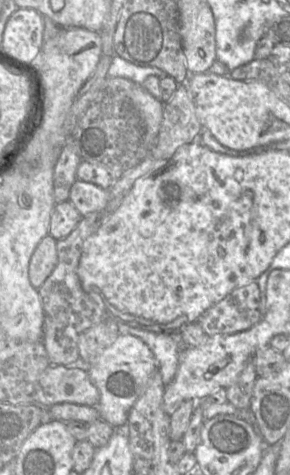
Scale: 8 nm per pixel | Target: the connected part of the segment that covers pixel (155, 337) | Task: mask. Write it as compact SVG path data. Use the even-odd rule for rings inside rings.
M116 318L119 324L119 334L130 334L140 338L152 351L157 360L157 369L163 379L165 386L175 377L179 366L179 353L181 343L179 336L176 339L176 333L158 333L146 331L131 327L119 318Z

